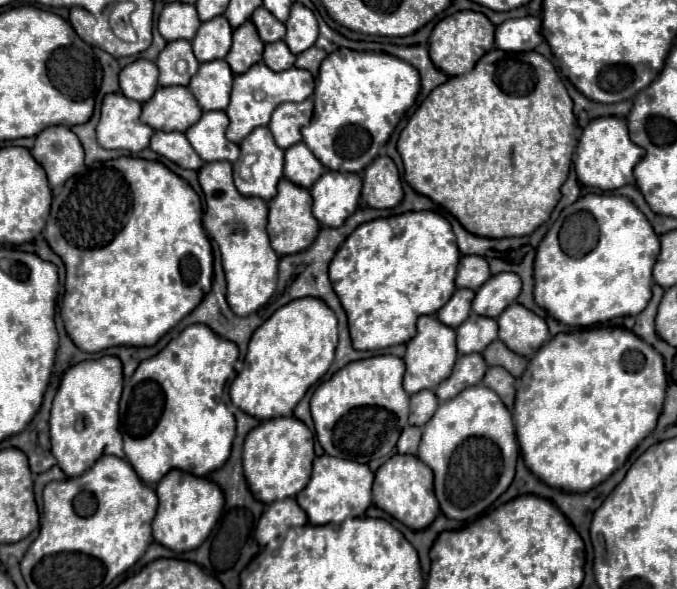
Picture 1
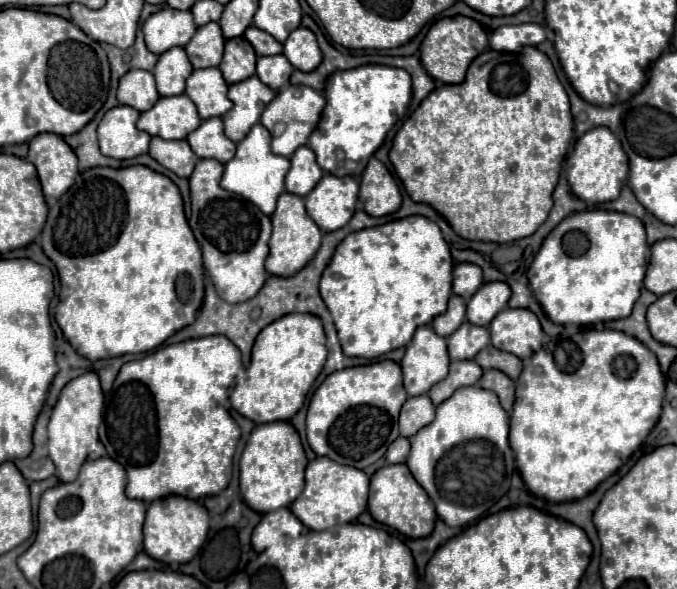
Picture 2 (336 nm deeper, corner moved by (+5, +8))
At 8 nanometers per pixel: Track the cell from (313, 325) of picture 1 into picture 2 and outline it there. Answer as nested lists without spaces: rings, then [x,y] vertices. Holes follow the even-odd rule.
[[[292,312],[268,324],[254,342],[252,362],[244,384],[238,382],[230,402],[232,408],[256,424],[290,420],[306,400],[314,380],[326,362],[326,334],[318,316]]]

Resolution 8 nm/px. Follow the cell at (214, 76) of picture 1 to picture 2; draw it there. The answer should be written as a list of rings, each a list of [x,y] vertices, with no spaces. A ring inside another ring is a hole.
[[[218,68],[194,70],[186,80],[186,96],[196,104],[200,118],[224,116],[232,108],[228,82]]]

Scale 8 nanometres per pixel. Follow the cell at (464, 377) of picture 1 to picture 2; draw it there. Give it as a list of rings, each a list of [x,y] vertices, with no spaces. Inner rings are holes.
[[[458,360],[458,362],[452,362],[448,376],[444,380],[440,380],[440,384],[432,386],[430,392],[428,392],[428,396],[438,406],[448,396],[452,396],[452,392],[456,388],[474,386],[480,380],[480,376],[482,376],[482,368],[474,360]]]

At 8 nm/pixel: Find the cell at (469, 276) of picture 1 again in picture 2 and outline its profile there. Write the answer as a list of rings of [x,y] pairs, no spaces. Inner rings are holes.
[[[468,262],[454,266],[454,280],[452,280],[454,294],[464,296],[464,300],[468,300],[472,296],[472,292],[476,292],[476,288],[480,288],[480,284],[484,284],[480,266],[468,264]]]

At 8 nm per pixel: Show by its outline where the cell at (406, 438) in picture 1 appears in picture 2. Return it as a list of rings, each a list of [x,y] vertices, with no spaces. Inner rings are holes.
[[[398,436],[398,438],[390,444],[390,448],[388,448],[388,452],[386,452],[386,460],[388,460],[388,464],[406,462],[408,452],[410,452],[410,440],[404,438],[404,436]]]

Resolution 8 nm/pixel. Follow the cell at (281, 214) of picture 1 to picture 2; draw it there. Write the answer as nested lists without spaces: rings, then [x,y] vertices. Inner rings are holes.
[[[282,192],[278,196],[276,212],[272,214],[272,238],[270,238],[270,254],[266,258],[266,270],[274,276],[292,276],[292,272],[298,272],[312,260],[312,256],[318,252],[322,240],[322,230],[316,226],[316,222],[308,216],[304,208],[304,198]]]

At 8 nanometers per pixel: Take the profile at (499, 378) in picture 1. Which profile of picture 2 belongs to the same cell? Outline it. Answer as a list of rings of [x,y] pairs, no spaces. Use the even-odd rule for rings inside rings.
[[[484,370],[480,382],[478,382],[482,388],[486,390],[492,390],[498,394],[500,398],[500,404],[506,412],[512,410],[512,404],[514,404],[514,382],[500,370]]]

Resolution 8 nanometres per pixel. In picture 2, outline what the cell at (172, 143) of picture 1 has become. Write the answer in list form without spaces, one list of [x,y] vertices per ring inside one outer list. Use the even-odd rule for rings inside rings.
[[[154,136],[150,140],[150,152],[154,160],[158,160],[162,166],[172,170],[178,176],[188,178],[198,162],[198,156],[192,152],[190,144],[186,140],[164,140],[160,136]]]

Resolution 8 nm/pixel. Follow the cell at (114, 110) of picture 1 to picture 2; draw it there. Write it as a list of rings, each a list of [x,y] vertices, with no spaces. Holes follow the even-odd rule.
[[[132,106],[110,108],[98,124],[98,142],[104,156],[128,160],[148,152],[150,136],[136,128],[140,112]]]

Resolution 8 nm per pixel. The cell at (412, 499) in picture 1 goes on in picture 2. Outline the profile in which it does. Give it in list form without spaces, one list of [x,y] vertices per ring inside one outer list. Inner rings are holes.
[[[386,464],[380,470],[376,470],[376,474],[370,480],[368,510],[374,520],[398,530],[408,538],[428,536],[434,530],[434,522],[436,522],[432,500],[428,500],[428,494],[414,480],[412,472],[408,472],[406,464]]]

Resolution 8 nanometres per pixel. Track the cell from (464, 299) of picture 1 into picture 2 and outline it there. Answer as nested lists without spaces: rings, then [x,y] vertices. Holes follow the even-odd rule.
[[[450,296],[448,300],[448,308],[444,314],[436,316],[432,320],[432,328],[440,334],[440,336],[450,336],[466,318],[466,300],[462,296]]]

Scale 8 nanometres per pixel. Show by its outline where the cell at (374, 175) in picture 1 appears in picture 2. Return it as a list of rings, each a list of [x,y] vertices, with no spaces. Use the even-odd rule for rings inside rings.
[[[370,158],[360,182],[360,200],[370,216],[386,216],[400,208],[402,196],[394,176],[378,160]]]

